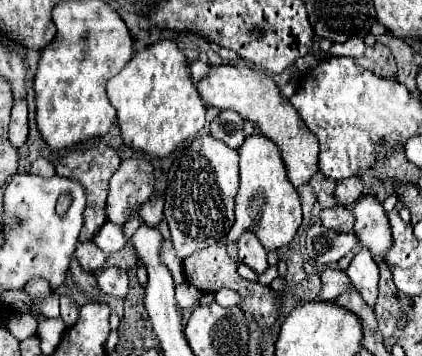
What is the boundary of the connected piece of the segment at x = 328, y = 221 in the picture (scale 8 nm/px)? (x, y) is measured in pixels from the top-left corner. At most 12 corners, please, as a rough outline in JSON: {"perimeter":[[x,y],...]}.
{"perimeter":[[346,206],[322,210],[320,222],[338,232],[354,228],[354,216]]}

